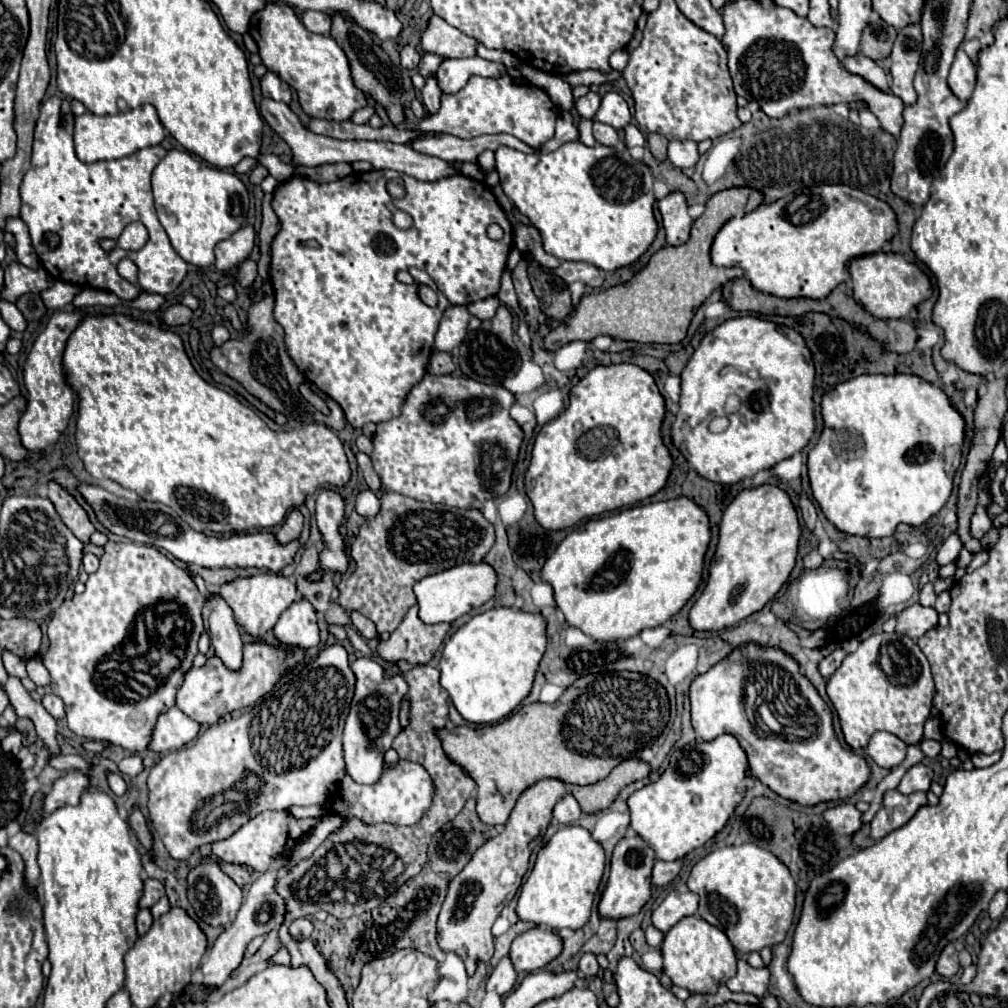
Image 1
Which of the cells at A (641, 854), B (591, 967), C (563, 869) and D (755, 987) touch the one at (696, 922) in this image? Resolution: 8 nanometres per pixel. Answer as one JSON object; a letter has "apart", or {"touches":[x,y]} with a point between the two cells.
{"A":"apart","B":"apart","C":"apart","D":{"touches":[736,970]}}

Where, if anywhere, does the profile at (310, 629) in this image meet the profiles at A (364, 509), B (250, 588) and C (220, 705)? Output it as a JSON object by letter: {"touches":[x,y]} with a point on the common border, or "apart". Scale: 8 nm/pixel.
{"A":"apart","B":{"touches":[283,611]},"C":{"touches":[293,646]}}

